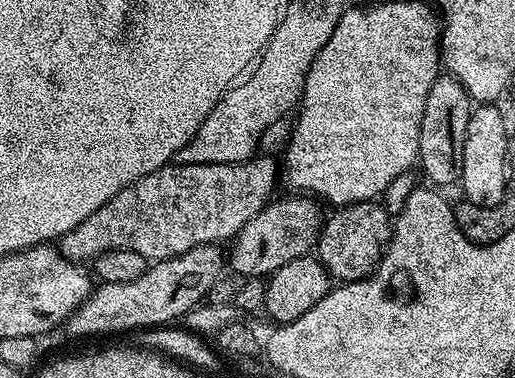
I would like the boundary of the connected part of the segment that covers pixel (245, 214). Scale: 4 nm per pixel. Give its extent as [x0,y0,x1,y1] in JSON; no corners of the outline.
[58,155,278,262]

